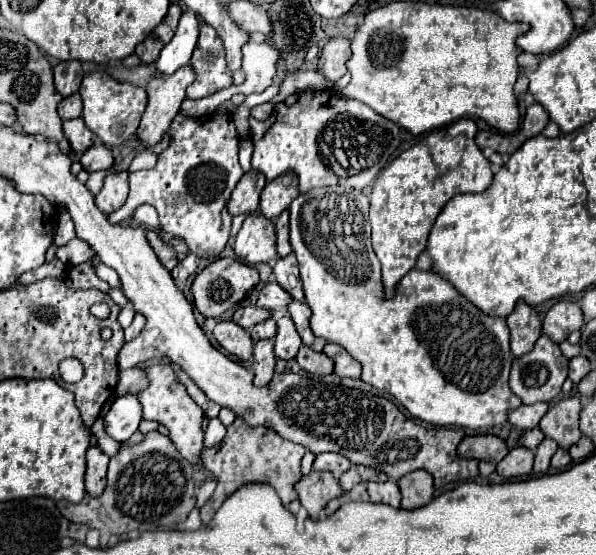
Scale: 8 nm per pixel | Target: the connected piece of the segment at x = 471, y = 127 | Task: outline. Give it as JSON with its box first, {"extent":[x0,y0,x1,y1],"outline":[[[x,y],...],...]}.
{"extent":[369,118,493,296],"outline":[[[463,118],[457,120],[455,124],[435,130],[427,134],[421,142],[411,146],[409,150],[401,152],[373,182],[373,192],[371,192],[371,212],[369,212],[369,222],[373,228],[373,250],[381,262],[383,268],[383,286],[389,296],[393,296],[395,286],[399,280],[415,266],[417,256],[427,248],[427,238],[431,232],[431,226],[435,224],[435,218],[443,210],[443,206],[455,196],[455,194],[465,194],[465,192],[483,192],[489,188],[493,180],[491,164],[475,144],[475,134],[477,126],[473,120]]]}

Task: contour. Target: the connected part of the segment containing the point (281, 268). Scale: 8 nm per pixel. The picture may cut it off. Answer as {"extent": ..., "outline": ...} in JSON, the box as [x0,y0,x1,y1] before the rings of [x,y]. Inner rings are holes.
{"extent":[273,254,303,302],"outline":[[[289,254],[285,258],[279,258],[279,262],[273,268],[273,274],[277,278],[277,284],[287,290],[287,294],[297,300],[303,302],[303,288],[299,282],[299,268],[297,268],[297,260],[295,254]]]}

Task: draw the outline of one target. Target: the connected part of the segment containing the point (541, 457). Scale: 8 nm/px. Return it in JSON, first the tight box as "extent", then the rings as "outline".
{"extent":[533,438,557,474],"outline":[[[545,438],[543,444],[535,450],[535,466],[533,466],[533,470],[537,474],[549,470],[549,460],[555,454],[555,450],[557,450],[557,444],[553,440],[549,440],[549,438]]]}

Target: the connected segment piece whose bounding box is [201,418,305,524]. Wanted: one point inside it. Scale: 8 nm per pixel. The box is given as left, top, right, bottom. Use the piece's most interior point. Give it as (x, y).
(248, 454)

